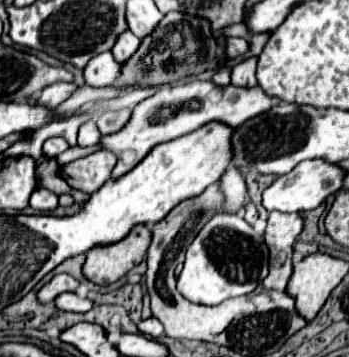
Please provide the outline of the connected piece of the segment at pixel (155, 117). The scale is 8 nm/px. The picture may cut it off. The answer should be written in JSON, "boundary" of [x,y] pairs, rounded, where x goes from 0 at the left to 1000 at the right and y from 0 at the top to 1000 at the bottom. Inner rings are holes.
{"boundary":[[[559,227],[559,232],[536,232],[536,238],[513,238],[513,244],[484,244],[467,249],[456,261],[444,261],[438,272],[404,283],[381,322],[375,339],[358,350],[358,361],[324,373],[324,378],[301,378],[289,406],[295,417],[318,417],[335,440],[341,440],[341,462],[330,468],[330,496],[358,490],[364,479],[375,479],[393,457],[410,451],[410,440],[456,401],[479,401],[501,384],[524,384],[536,373],[553,373],[559,361],[628,339],[662,361],[685,356],[696,339],[759,317],[771,300],[782,300],[782,283],[754,261],[754,249],[685,249],[685,244],[622,244],[616,232],[593,232],[593,227]]]}

